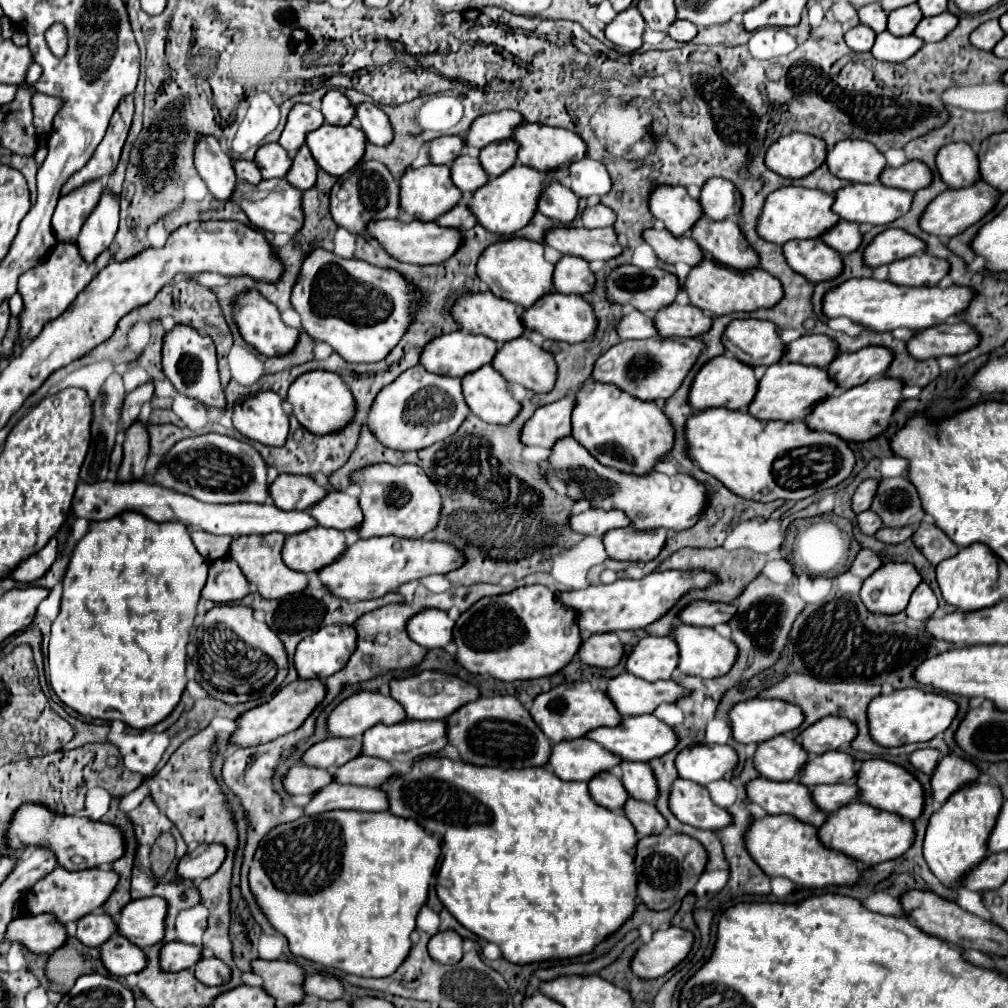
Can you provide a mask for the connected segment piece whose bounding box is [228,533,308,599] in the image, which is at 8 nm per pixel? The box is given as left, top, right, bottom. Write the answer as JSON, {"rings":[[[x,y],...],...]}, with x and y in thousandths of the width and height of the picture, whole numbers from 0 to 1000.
{"rings":[[[264,529],[264,531],[246,531],[246,533],[234,533],[230,535],[226,551],[238,561],[240,568],[244,570],[246,578],[252,580],[252,584],[262,594],[278,594],[290,588],[296,588],[304,582],[306,574],[304,568],[294,568],[286,564],[278,553],[278,545],[282,539],[282,531],[278,529]]]}

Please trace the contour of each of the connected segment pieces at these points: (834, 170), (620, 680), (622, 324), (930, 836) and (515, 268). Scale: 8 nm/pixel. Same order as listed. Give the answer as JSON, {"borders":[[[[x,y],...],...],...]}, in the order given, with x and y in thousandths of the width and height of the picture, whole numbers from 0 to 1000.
{"borders":[[[[841,138],[841,140],[829,142],[825,148],[821,148],[819,164],[821,164],[823,172],[833,178],[839,178],[845,182],[869,182],[873,170],[879,166],[879,158],[867,144],[861,144],[861,140]]],[[[617,668],[613,672],[603,674],[601,689],[611,699],[615,709],[639,709],[647,707],[655,697],[679,691],[683,686],[677,684],[673,678],[665,676],[651,676],[643,678],[627,668]]],[[[625,307],[613,320],[611,330],[615,336],[641,336],[651,332],[651,326],[647,322],[645,313],[639,313],[631,307]]],[[[966,775],[946,787],[931,805],[925,807],[919,832],[917,852],[935,878],[950,878],[956,866],[978,850],[978,834],[994,801],[994,785],[988,779]]],[[[508,235],[484,243],[472,263],[474,277],[482,281],[492,295],[508,299],[520,307],[526,305],[538,293],[548,289],[548,269],[550,263],[540,257],[540,243],[516,235]]]]}

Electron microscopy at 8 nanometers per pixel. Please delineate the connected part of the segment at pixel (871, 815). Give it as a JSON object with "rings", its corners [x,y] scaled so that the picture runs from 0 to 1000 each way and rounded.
{"rings":[[[843,795],[833,805],[819,811],[817,818],[812,820],[812,832],[821,842],[837,846],[839,850],[851,856],[871,858],[899,846],[899,842],[907,834],[907,820],[905,820],[905,814],[899,814],[889,807],[873,805],[855,795]]]}

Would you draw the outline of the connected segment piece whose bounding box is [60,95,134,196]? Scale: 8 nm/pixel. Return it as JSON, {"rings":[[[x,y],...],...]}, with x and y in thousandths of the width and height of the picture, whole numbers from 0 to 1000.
{"rings":[[[127,94],[115,106],[115,110],[109,118],[109,126],[107,126],[101,142],[93,150],[91,158],[79,170],[75,170],[62,185],[60,190],[62,194],[69,191],[71,188],[77,188],[79,184],[83,184],[87,180],[105,178],[107,174],[113,172],[113,168],[119,160],[119,152],[125,142],[129,124],[131,124],[131,114],[133,114],[133,96]]]}

